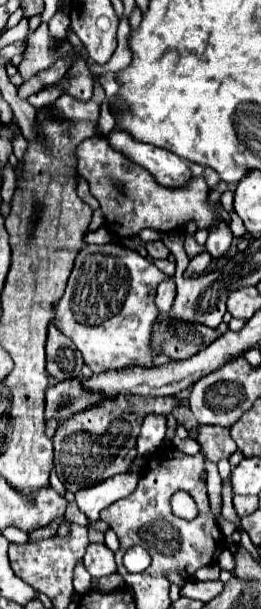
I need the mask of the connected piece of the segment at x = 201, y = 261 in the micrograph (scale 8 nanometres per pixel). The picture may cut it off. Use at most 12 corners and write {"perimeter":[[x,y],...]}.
{"perimeter":[[207,251],[193,257],[187,275],[201,275],[211,257]]}

